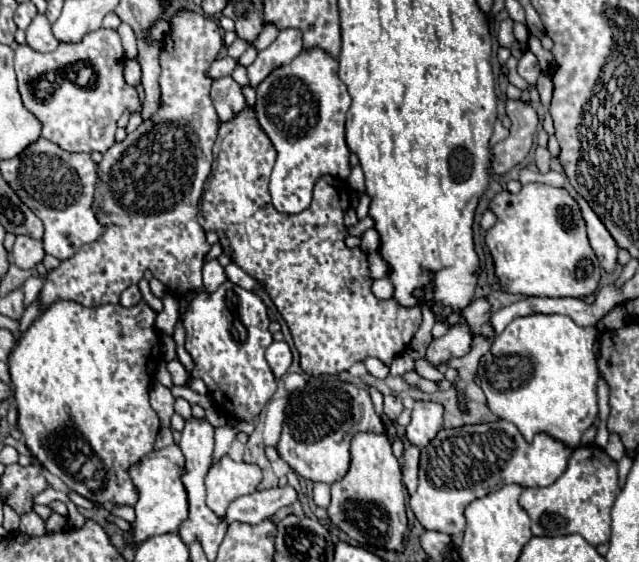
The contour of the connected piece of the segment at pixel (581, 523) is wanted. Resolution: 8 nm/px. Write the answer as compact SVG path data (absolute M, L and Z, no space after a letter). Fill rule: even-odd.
M579 446L567 470L559 480L545 488L525 488L519 504L531 518L531 532L535 536L565 536L581 534L589 544L597 546L611 538L611 508L617 498L617 462L607 456L599 446Z

